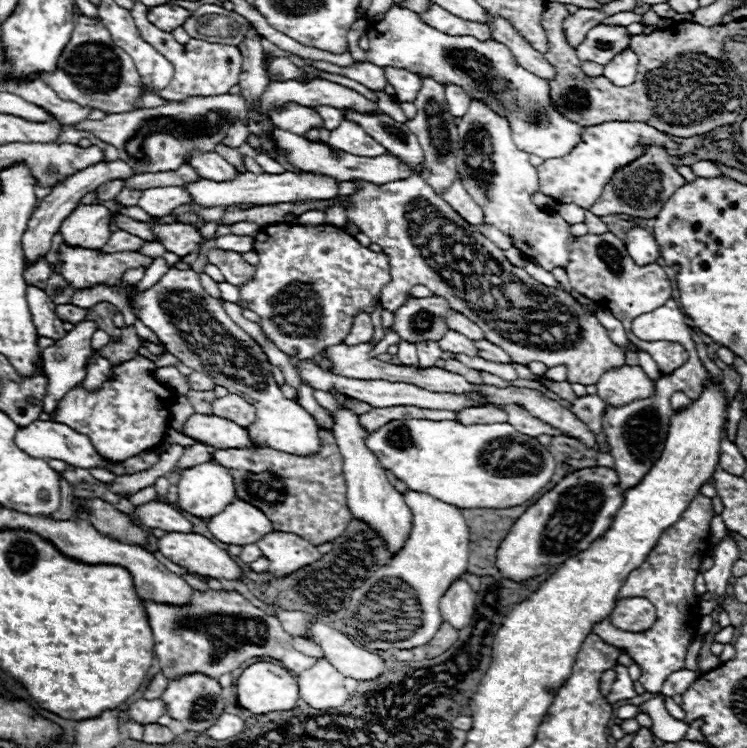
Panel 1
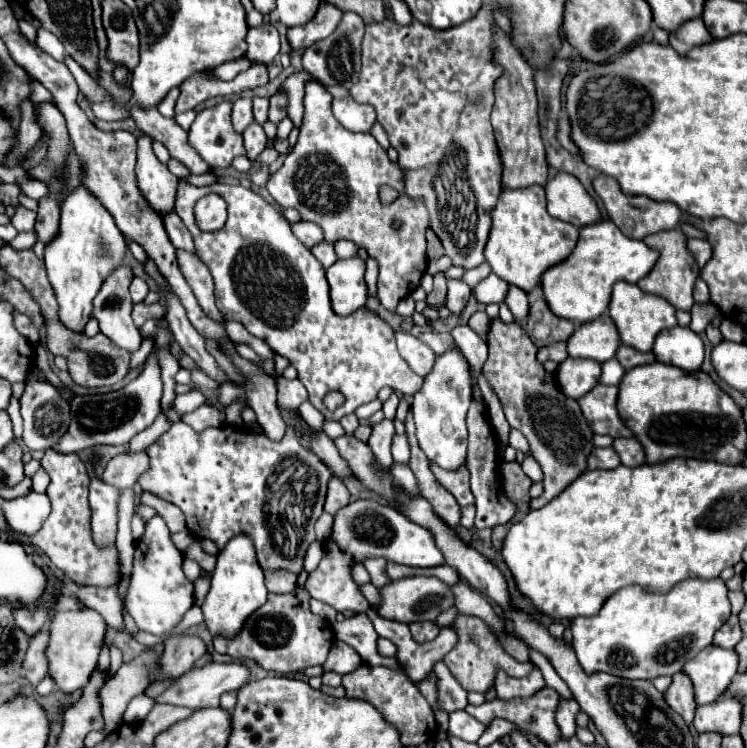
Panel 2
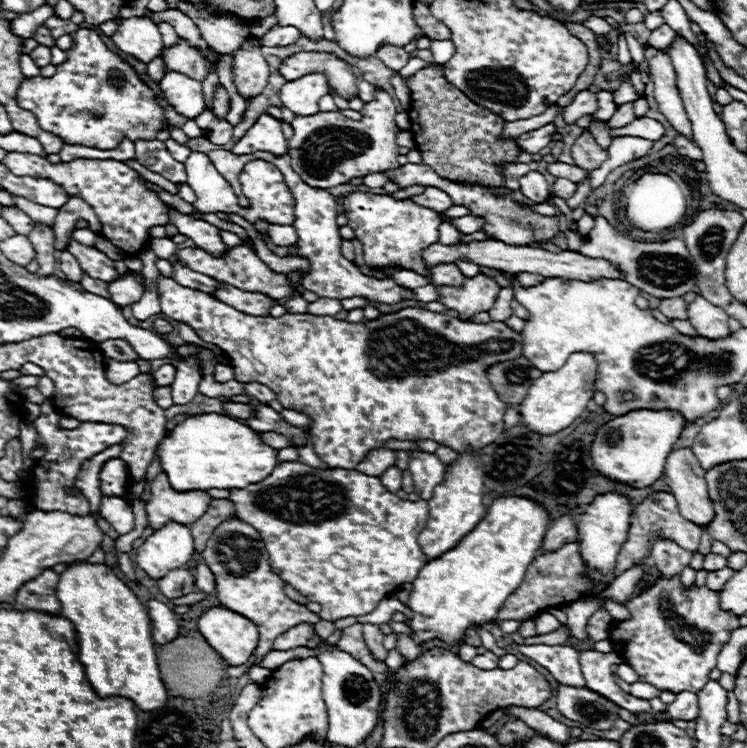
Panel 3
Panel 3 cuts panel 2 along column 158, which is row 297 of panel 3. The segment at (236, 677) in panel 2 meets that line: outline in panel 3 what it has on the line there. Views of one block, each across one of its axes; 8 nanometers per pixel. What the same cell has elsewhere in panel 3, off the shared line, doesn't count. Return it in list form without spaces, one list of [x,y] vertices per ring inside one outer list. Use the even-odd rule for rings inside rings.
[[[700,294],[696,296],[694,302],[686,304],[686,312],[688,312],[688,322],[696,328],[696,332],[700,336],[708,336],[708,338],[720,338],[720,336],[728,336],[728,314],[722,308],[716,308],[714,304],[710,304],[708,300],[704,300]]]

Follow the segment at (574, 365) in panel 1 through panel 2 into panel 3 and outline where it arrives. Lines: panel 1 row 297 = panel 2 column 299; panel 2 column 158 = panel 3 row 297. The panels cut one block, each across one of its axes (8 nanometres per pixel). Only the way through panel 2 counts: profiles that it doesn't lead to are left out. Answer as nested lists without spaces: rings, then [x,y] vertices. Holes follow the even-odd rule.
[[[476,274],[472,278],[464,278],[462,286],[436,286],[438,302],[442,302],[448,310],[456,310],[460,320],[470,320],[478,312],[488,312],[500,292],[500,284],[496,278],[486,274]]]

